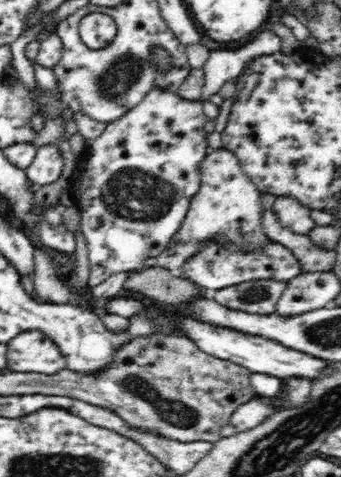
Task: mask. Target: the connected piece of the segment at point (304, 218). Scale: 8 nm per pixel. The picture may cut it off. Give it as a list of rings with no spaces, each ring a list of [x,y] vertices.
[[[278,195],[273,206],[272,211],[278,217],[278,222],[296,234],[306,235],[316,226],[311,216],[312,209],[302,206],[298,199],[290,195]]]

